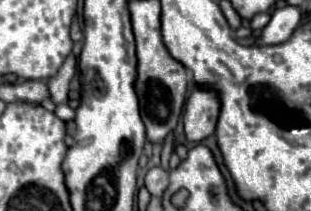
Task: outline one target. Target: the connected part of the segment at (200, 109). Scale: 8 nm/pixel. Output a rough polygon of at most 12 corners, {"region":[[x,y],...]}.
{"region":[[194,89],[184,109],[188,143],[214,135],[218,95]]}

